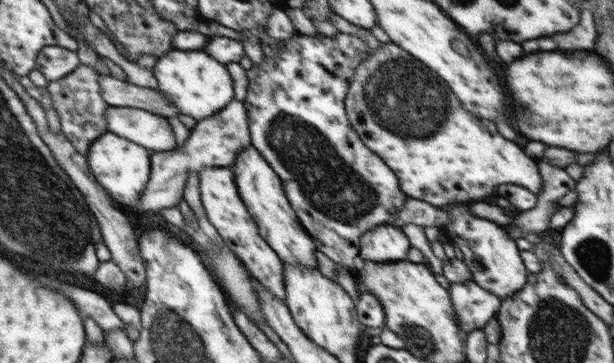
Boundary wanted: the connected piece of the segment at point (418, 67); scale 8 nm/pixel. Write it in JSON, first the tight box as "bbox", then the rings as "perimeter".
{"bbox":[345,43,542,208],"perimeter":[[[380,43],[356,68],[345,109],[360,140],[390,167],[408,197],[448,208],[484,200],[500,184],[516,184],[534,194],[542,190],[538,164],[500,136],[494,122],[468,112],[441,76],[397,44]]]}

